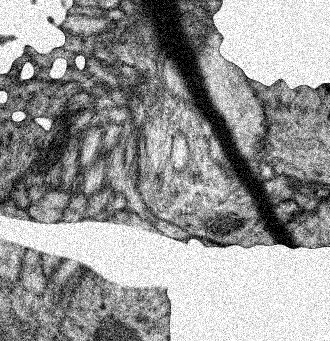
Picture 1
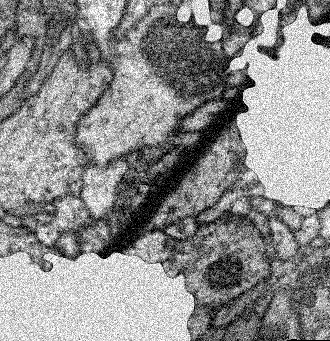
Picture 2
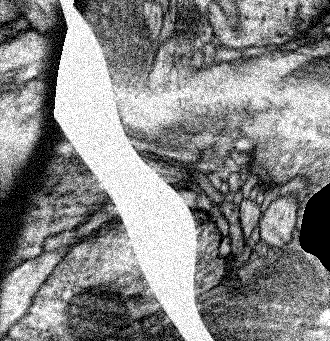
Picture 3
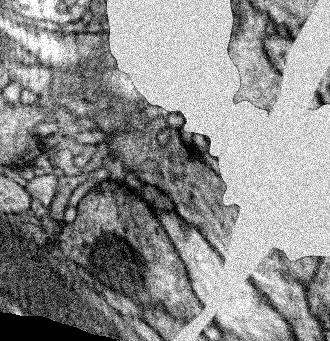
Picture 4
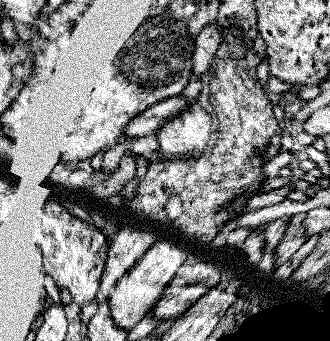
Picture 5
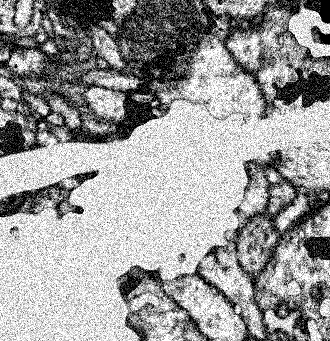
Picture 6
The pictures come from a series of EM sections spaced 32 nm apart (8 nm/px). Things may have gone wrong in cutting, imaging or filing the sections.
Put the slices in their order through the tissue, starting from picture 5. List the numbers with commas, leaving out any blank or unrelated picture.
5, 2, 1, 6, 4, 3

